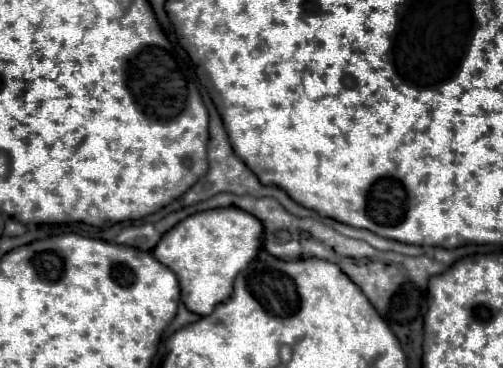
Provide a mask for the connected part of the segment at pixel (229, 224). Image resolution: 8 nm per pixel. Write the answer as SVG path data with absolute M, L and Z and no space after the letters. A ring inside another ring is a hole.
M237 207L213 209L189 215L177 223L153 249L157 261L169 267L181 285L181 301L191 313L209 315L233 295L235 277L257 259L263 249L263 223Z

